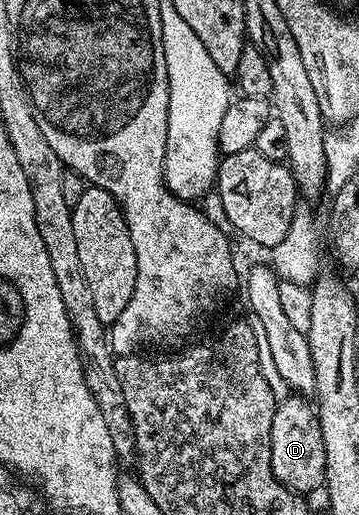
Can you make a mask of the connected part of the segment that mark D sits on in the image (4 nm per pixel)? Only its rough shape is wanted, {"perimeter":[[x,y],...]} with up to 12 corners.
{"perimeter":[[300,395],[277,404],[270,467],[294,493],[325,484],[320,418]]}

